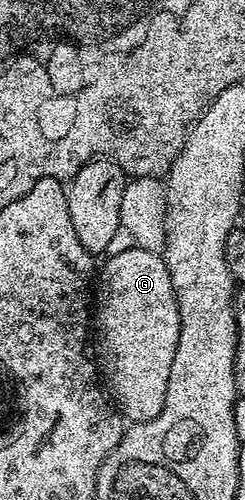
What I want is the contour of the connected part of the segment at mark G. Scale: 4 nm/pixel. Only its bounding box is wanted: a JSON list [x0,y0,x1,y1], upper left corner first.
[92,245,180,423]

